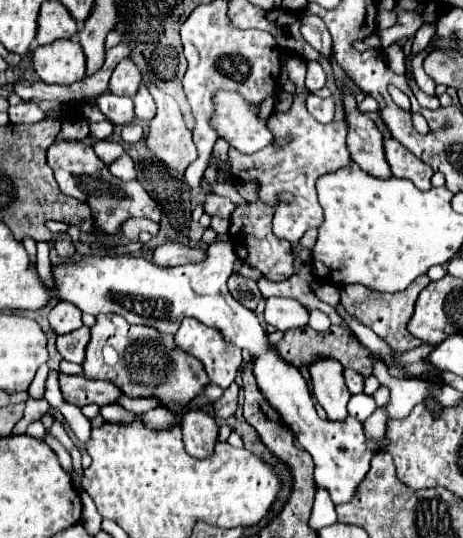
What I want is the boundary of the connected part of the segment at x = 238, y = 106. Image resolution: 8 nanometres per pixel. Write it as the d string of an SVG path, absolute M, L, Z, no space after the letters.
M218 91L214 95L214 113L212 113L210 125L216 129L220 139L228 141L228 145L232 149L236 149L244 155L250 155L250 153L264 149L266 145L270 145L274 141L274 135L268 129L268 119L260 119L258 113L260 113L260 109L254 105L248 105L248 101L244 101L244 97L240 97L240 93Z

